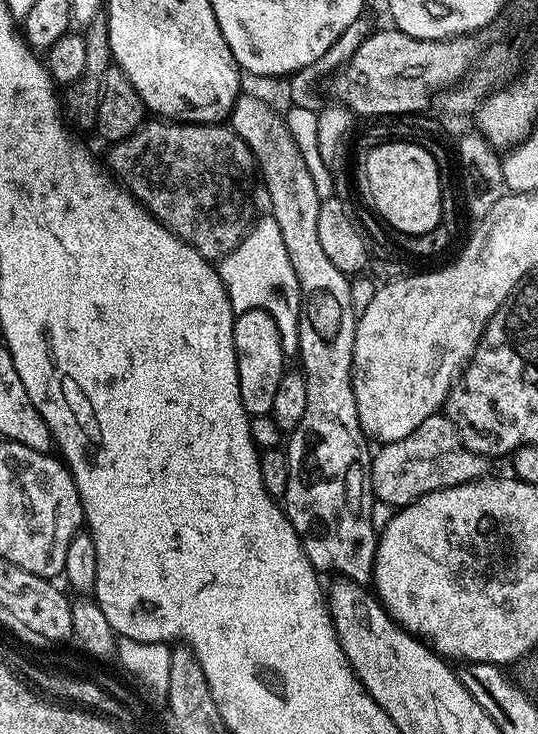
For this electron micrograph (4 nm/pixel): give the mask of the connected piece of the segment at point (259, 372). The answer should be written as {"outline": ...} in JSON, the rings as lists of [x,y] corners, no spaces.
{"outline":[[[246,310],[232,321],[232,337],[238,366],[238,390],[242,406],[249,417],[269,415],[274,406],[274,394],[278,382],[286,371],[286,357],[278,322],[266,310]]]}

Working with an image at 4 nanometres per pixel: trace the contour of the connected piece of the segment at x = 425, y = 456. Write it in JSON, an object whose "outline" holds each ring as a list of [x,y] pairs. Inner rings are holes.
{"outline":[[[443,414],[426,418],[414,434],[406,434],[406,438],[398,438],[398,442],[385,444],[379,450],[372,458],[372,491],[379,503],[381,500],[393,504],[396,510],[431,492],[479,480],[487,473],[484,471],[489,464],[485,457],[475,456],[460,441],[458,430]]]}

